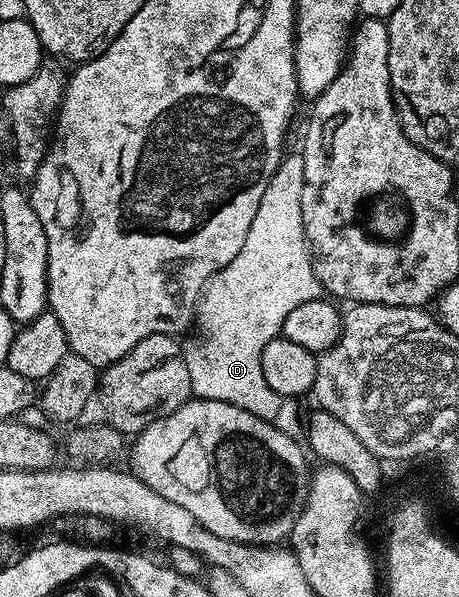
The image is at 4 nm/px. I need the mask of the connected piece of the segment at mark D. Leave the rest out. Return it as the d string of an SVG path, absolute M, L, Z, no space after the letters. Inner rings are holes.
M287 153L276 172L272 172L268 188L264 188L264 197L260 199L260 208L256 208L252 228L248 228L244 248L240 248L240 252L232 256L230 263L216 271L203 286L196 307L196 326L198 322L202 343L194 342L184 350L184 374L187 379L190 377L190 386L197 397L209 398L212 402L225 404L230 408L239 406L239 411L255 419L263 418L266 424L272 422L275 411L278 411L278 399L282 396L270 387L262 374L262 353L266 350L266 341L281 331L284 316L288 316L292 308L308 300L323 297L324 294L320 280L316 280L316 272L312 268L310 246L306 243L300 212L300 196L304 196L304 160L301 153Z

